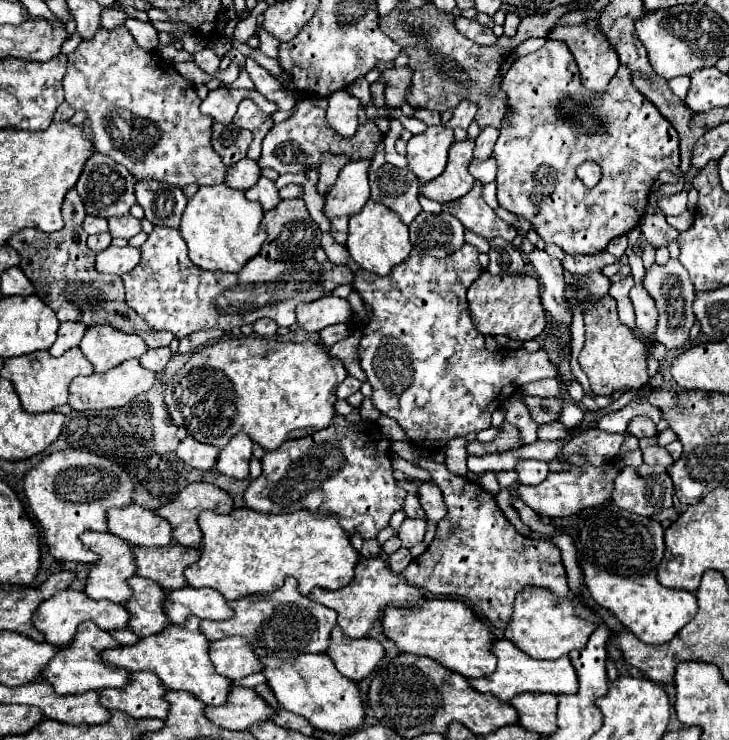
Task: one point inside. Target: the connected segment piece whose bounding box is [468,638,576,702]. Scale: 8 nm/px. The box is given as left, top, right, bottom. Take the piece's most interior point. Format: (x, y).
(516, 673)

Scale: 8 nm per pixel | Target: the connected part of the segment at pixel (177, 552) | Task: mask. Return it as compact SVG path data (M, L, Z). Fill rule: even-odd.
M180 544L162 546L162 548L144 548L136 546L136 564L138 574L154 580L164 590L176 590L188 586L184 582L184 570L200 558L198 548L186 548Z

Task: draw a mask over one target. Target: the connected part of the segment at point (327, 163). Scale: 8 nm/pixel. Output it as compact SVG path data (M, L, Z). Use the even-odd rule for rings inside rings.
M326 154L324 160L322 160L322 166L320 166L320 178L318 178L318 194L326 196L326 192L334 186L336 178L338 178L338 172L344 168L348 160L342 158L342 156L330 156Z

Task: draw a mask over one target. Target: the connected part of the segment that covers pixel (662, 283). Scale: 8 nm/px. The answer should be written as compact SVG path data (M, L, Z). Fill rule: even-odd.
M668 260L664 266L652 264L650 272L646 274L644 288L654 298L656 308L660 312L656 334L652 334L654 340L660 342L660 344L664 344L668 350L682 350L688 344L688 332L690 332L690 328L696 322L694 312L692 312L694 286L690 282L690 276L688 276L686 268L678 260Z

